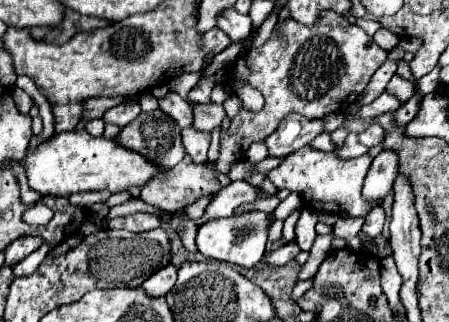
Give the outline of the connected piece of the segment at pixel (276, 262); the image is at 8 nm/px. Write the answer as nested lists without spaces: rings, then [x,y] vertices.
[[[288,242],[286,246],[278,248],[278,250],[272,250],[268,254],[262,256],[262,264],[270,264],[270,266],[284,266],[288,262],[294,260],[294,256],[300,252],[300,248],[296,242]]]

